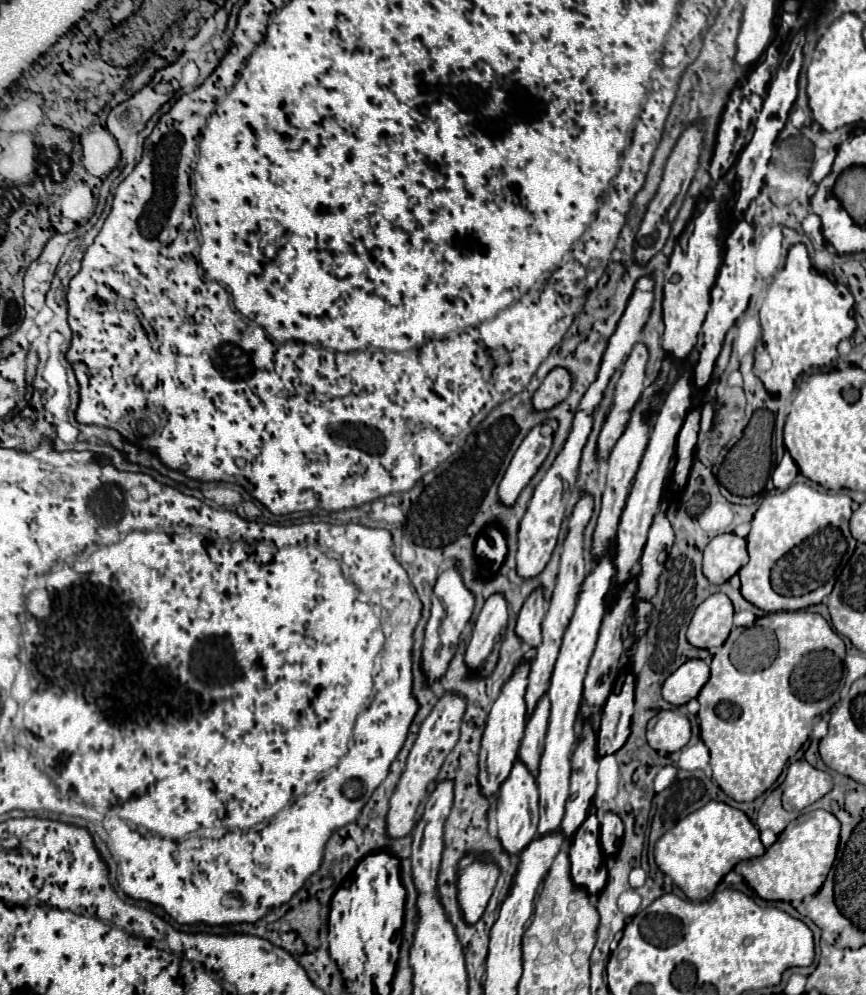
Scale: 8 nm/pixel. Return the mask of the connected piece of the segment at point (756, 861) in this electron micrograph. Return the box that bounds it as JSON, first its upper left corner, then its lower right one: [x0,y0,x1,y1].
[734,810,840,900]

